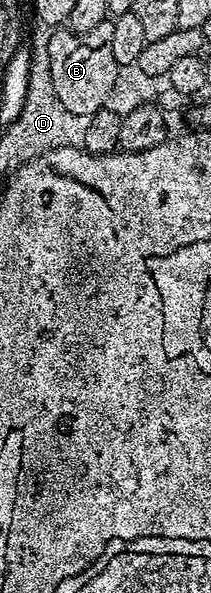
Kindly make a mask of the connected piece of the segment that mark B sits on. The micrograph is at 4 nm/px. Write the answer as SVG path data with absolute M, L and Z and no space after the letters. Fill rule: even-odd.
M103 20L89 31L74 32L63 27L60 34L51 41L51 61L54 70L54 79L59 97L63 98L64 105L74 109L76 113L97 112L104 108L116 80L119 65L113 59L113 27L110 20Z

